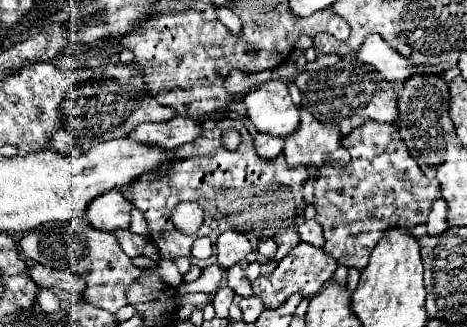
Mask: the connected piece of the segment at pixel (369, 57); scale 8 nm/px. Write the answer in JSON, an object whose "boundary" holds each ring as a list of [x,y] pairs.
{"boundary":[[[369,35],[363,43],[361,51],[357,51],[357,59],[373,65],[387,81],[403,85],[413,75],[431,75],[437,73],[435,67],[417,67],[411,65],[403,55],[399,55],[393,47],[389,47],[379,35]]]}

